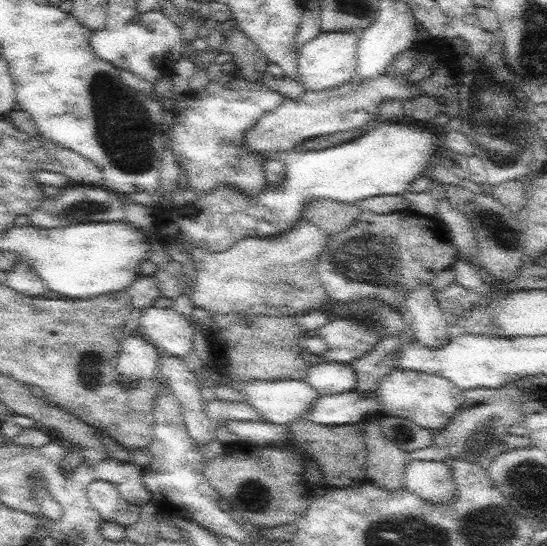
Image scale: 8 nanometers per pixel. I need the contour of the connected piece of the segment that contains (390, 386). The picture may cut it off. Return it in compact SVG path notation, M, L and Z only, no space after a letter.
M392 370L378 386L376 390L378 400L382 402L382 416L400 416L400 418L410 418L416 424L430 428L430 430L440 430L444 428L450 418L462 408L466 390L460 390L446 378L438 378L432 374L422 374L422 372L410 372L410 370Z

